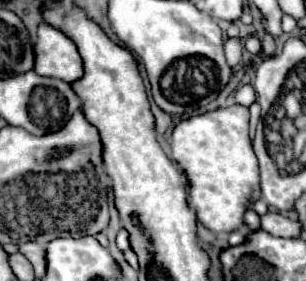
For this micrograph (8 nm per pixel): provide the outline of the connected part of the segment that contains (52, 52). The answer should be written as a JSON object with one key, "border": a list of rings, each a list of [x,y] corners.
{"border":[[[49,24],[37,26],[33,54],[37,54],[33,70],[39,76],[51,76],[65,82],[75,82],[83,76],[83,62],[75,44]]]}

